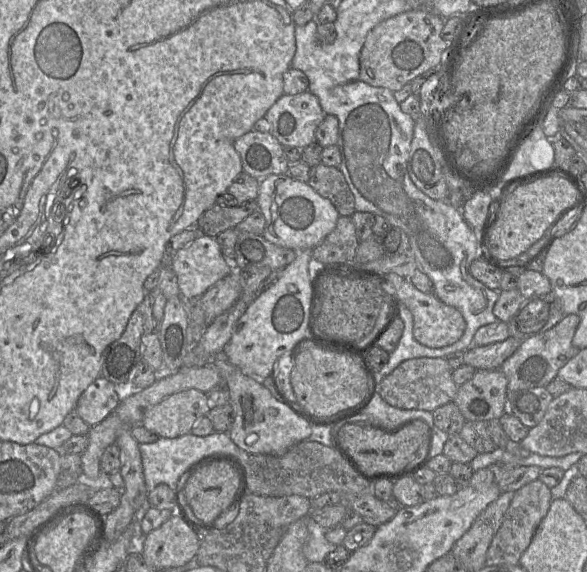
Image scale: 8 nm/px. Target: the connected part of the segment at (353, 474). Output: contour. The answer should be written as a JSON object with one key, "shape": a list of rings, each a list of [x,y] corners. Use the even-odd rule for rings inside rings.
{"shape":[[[301,441],[281,456],[249,454],[246,463],[241,464],[251,494],[268,497],[299,495],[313,499],[324,493],[337,492],[348,508],[359,514],[366,524],[375,527],[390,521],[399,509],[378,499],[374,494],[374,481],[360,473],[336,447],[316,441]]]}

